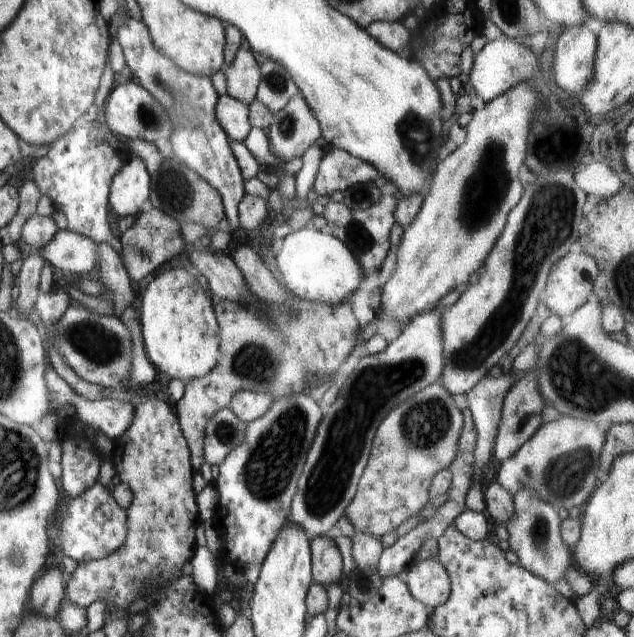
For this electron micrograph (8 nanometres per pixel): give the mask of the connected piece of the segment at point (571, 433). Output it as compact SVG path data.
M560 416L550 423L544 423L529 441L526 441L509 459L497 465L495 481L515 495L521 488L529 488L543 501L550 503L555 509L583 508L599 484L600 455L606 440L607 427L591 420L582 420L569 416Z

